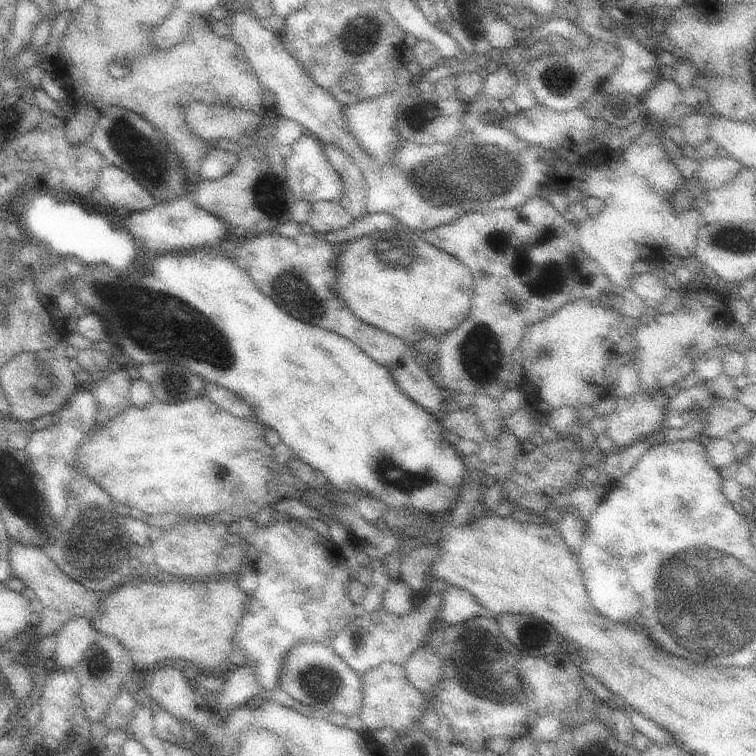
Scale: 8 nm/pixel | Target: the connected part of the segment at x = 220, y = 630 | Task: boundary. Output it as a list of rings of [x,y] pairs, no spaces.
[[[125,580],[121,586],[117,586],[113,592],[101,598],[99,610],[89,622],[97,630],[99,636],[111,636],[121,646],[127,648],[133,664],[135,674],[145,670],[155,670],[167,664],[191,664],[193,668],[215,668],[225,662],[229,662],[229,656],[233,654],[233,636],[237,634],[239,622],[243,614],[247,612],[249,596],[239,588],[237,580]]]

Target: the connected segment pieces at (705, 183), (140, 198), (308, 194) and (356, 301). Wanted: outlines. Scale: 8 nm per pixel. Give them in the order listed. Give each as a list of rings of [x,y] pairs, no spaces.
[[[719,152],[715,158],[701,160],[697,180],[707,192],[719,190],[719,188],[725,188],[739,174],[741,168],[743,166],[735,158],[729,158],[727,154]]]
[[[107,162],[101,164],[97,192],[111,208],[123,208],[127,212],[145,212],[155,206],[153,196],[135,178]]]
[[[303,134],[285,150],[285,174],[289,190],[295,200],[307,200],[311,204],[321,200],[341,204],[343,200],[343,182],[339,174],[333,170],[333,166],[327,162],[327,158],[323,156],[321,144],[311,134]]]
[[[395,228],[351,240],[337,252],[337,280],[333,292],[361,322],[403,340],[407,346],[425,332],[445,338],[473,306],[469,270],[453,256],[433,248],[419,234]]]

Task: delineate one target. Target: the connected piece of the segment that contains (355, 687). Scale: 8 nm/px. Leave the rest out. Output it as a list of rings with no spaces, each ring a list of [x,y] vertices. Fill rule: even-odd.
[[[305,642],[295,644],[289,648],[283,668],[281,668],[281,682],[279,688],[289,694],[295,702],[315,710],[317,714],[329,716],[329,714],[345,714],[347,718],[357,718],[359,706],[361,706],[361,680],[359,676],[347,668],[347,664],[335,656],[331,646],[319,644],[319,642]]]

